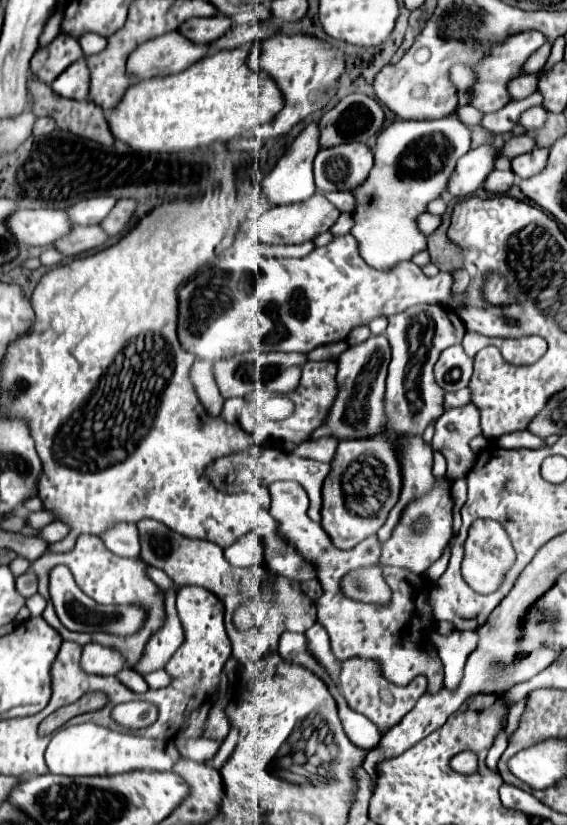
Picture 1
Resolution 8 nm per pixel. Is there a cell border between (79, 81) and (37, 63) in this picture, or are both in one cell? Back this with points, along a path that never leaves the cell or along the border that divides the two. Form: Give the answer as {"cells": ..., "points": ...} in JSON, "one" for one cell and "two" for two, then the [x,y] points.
{"cells":"two","points":[[51,86],[52,82],[65,69],[68,69],[77,59],[84,56]]}

